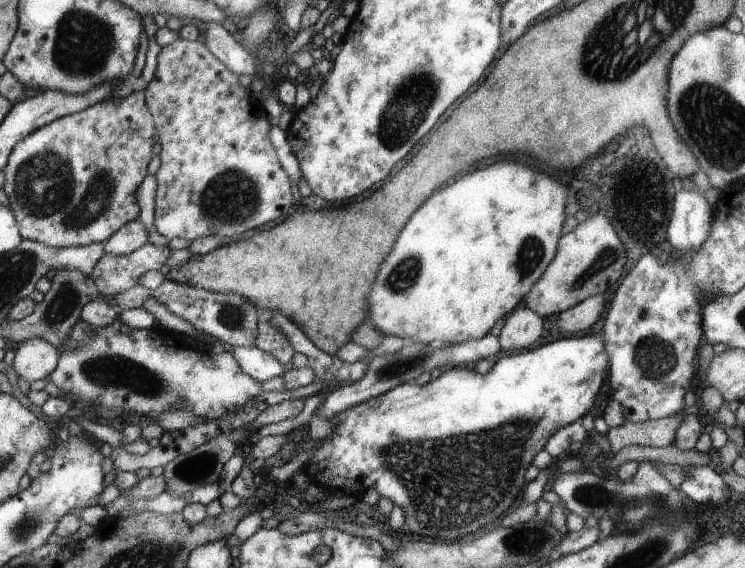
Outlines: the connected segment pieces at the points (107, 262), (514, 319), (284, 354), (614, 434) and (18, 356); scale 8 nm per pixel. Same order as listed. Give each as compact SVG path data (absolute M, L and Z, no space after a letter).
M146 243L127 255L104 253L94 265L90 276L95 280L104 300L138 284L146 271L159 271L171 249Z
M526 308L515 309L505 317L499 341L506 352L523 351L544 334L543 318Z
M261 310L258 321L257 337L254 345L270 353L279 363L288 364L294 356L294 348L288 338L276 328L270 326L268 319L279 311Z
M684 412L680 415L675 414L671 417L652 419L641 423L633 423L625 420L621 426L611 428L608 435L606 435L608 440L611 441L613 454L616 454L620 449L628 445L646 445L649 447L667 447L668 445L672 445L676 431L686 414L687 412Z
M30 339L23 342L15 351L12 368L20 378L32 383L45 379L55 372L59 364L59 351L52 343L42 339Z

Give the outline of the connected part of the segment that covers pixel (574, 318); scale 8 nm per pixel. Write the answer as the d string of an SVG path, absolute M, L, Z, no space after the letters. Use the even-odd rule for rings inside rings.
M592 295L585 298L578 305L566 309L556 316L560 330L574 334L574 332L584 332L584 330L594 327L594 324L602 317L605 304L606 300L603 295Z

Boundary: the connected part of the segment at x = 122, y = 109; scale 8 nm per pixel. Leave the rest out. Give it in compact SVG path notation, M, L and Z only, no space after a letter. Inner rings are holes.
M140 87L127 97L112 96L87 109L49 122L20 141L3 168L3 189L23 238L54 248L91 245L107 241L127 222L136 220L140 212L140 206L136 204L136 190L148 174L146 168L152 158L154 134L154 118L144 101L144 88Z

